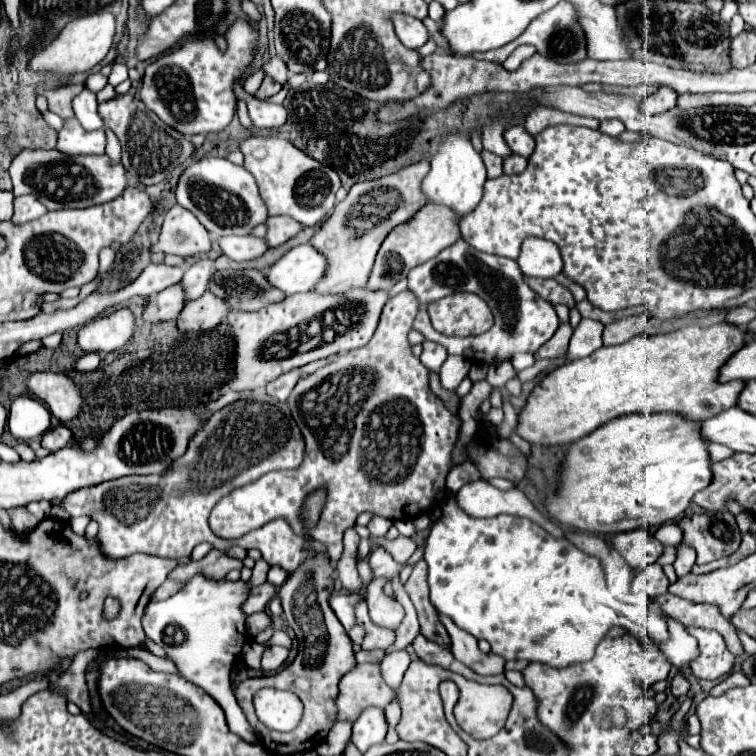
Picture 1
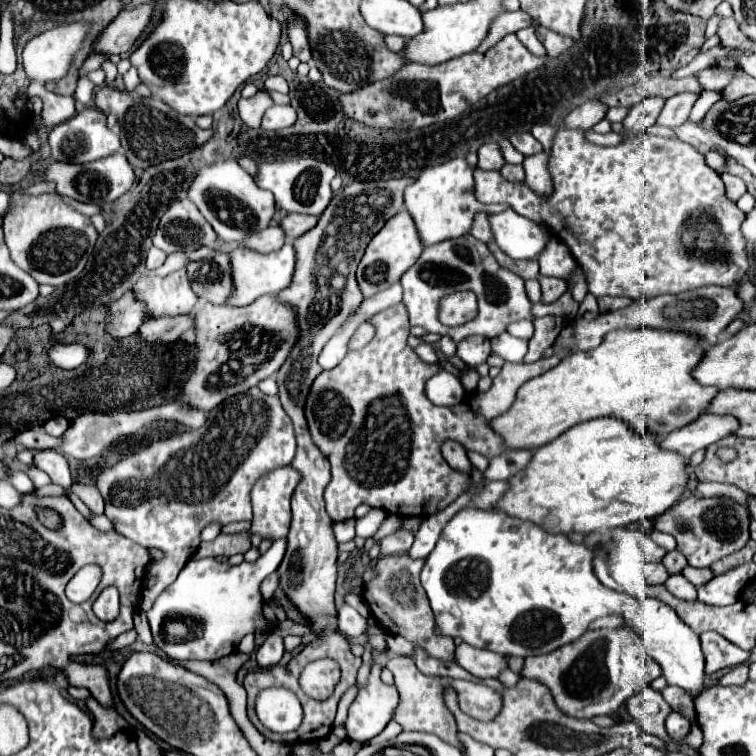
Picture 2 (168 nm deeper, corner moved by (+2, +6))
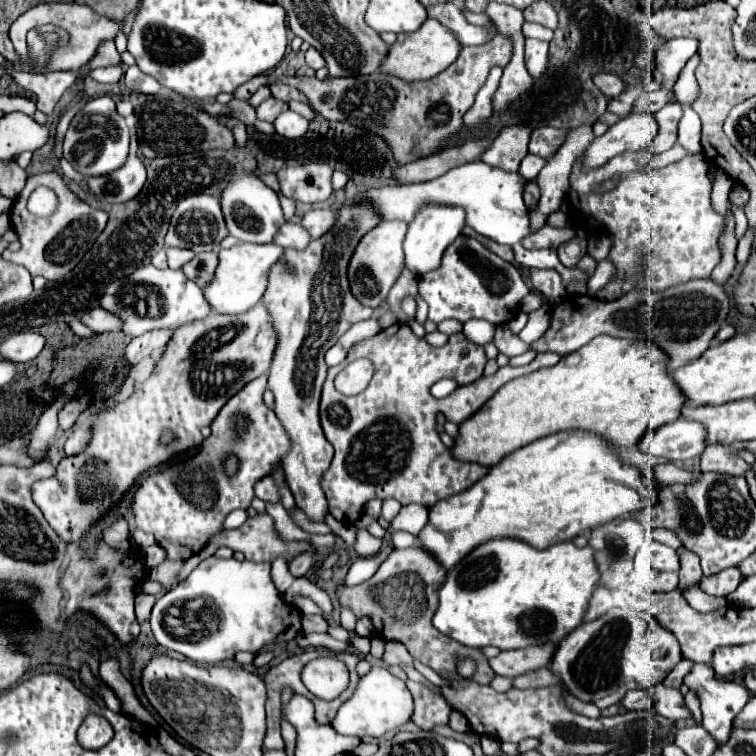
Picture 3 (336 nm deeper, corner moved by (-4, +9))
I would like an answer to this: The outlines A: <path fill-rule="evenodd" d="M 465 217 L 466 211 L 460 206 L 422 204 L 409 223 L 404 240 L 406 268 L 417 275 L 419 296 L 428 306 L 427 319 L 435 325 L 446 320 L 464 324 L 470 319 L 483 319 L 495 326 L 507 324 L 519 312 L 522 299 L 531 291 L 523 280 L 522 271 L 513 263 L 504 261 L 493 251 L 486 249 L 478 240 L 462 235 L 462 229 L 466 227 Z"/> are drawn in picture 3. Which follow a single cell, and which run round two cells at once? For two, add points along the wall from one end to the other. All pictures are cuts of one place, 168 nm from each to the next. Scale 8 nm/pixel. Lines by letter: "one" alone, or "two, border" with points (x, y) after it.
A: two, border (462, 235), (459, 235), (444, 250), (440, 262), (435, 269), (428, 270), (418, 277)

